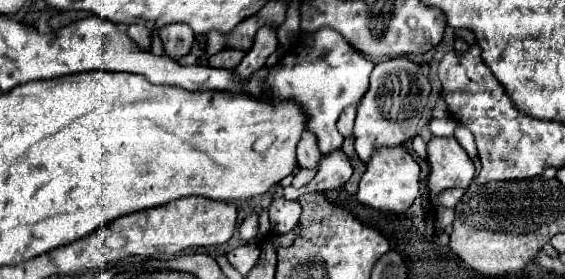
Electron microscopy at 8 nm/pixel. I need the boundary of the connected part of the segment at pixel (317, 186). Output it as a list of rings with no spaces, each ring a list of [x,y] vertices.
[[[336,149],[320,159],[318,175],[304,187],[296,189],[291,185],[283,188],[283,197],[287,200],[297,200],[300,195],[310,191],[330,191],[342,187],[352,175],[352,165],[342,149]]]

